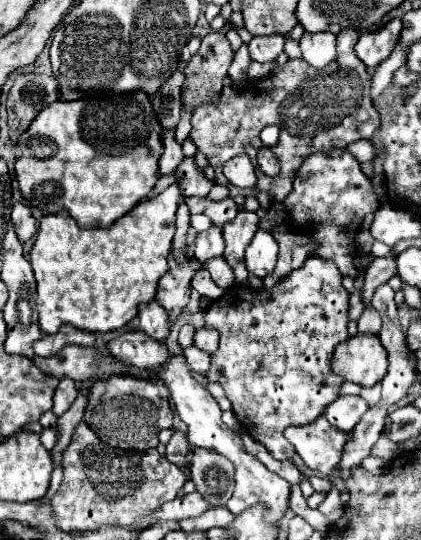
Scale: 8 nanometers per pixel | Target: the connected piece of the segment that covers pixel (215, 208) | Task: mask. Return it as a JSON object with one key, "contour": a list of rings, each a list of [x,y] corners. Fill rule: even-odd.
{"contour":[[[184,197],[184,203],[188,205],[188,209],[190,209],[192,215],[204,213],[218,227],[230,223],[238,215],[238,211],[240,211],[238,205],[234,203],[234,199],[230,199],[230,197],[228,199],[222,199],[222,203],[220,201],[210,201],[206,197],[204,199],[202,197]]]}

